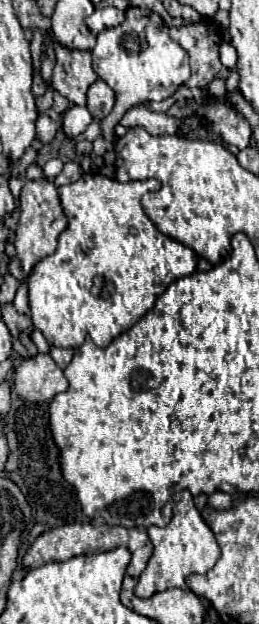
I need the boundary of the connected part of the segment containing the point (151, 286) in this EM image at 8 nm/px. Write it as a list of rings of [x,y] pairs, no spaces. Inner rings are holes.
[[[84,174],[80,180],[58,188],[68,226],[58,238],[56,252],[42,258],[28,278],[32,322],[50,346],[80,348],[84,336],[90,336],[98,348],[106,348],[114,338],[130,330],[174,280],[196,272],[196,252],[160,234],[142,210],[142,196],[160,188],[161,183],[156,179],[122,184],[100,174]]]

